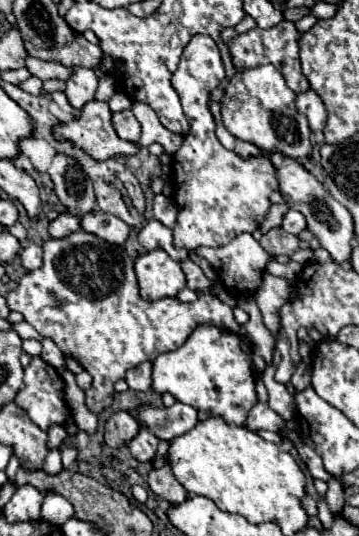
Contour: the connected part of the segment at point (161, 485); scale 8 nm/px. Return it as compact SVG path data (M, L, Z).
M167 461L163 467L149 471L149 487L153 489L153 493L171 503L183 503L189 497L189 493L175 479L175 475L171 475L171 465Z

